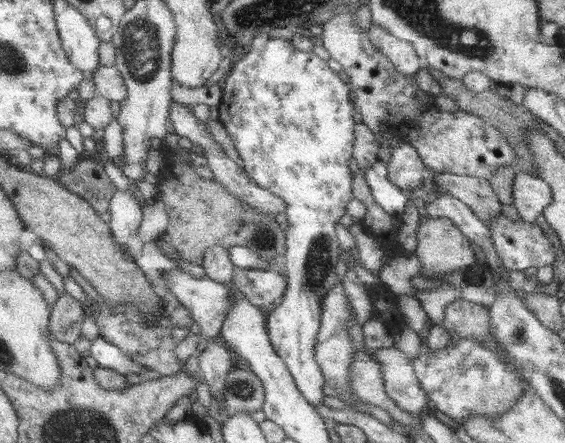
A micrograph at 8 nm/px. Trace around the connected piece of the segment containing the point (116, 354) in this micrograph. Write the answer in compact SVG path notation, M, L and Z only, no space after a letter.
M99 336L94 340L92 345L92 356L99 363L99 367L105 369L115 369L125 375L136 373L140 377L148 369L145 365L133 361L128 353L125 353L121 347L107 341L104 337Z

